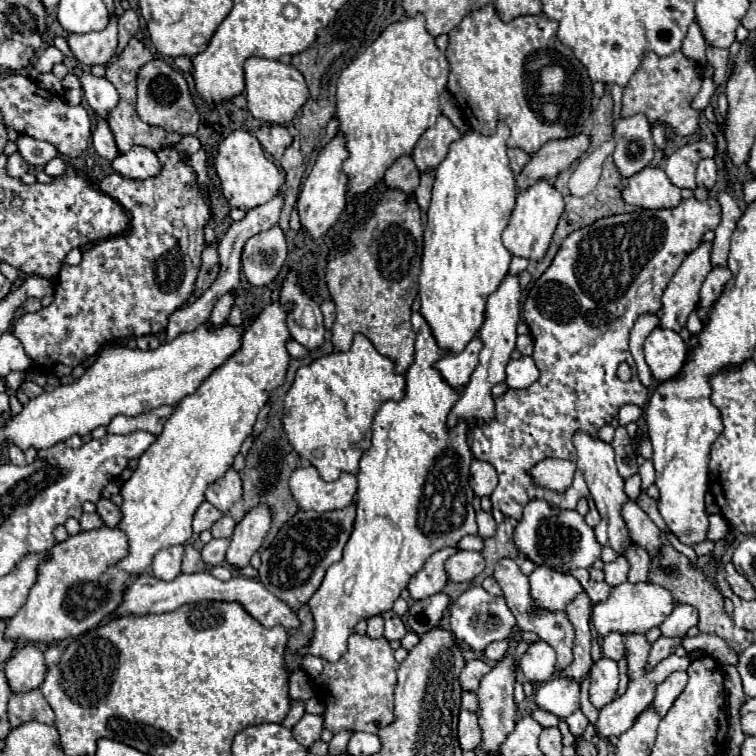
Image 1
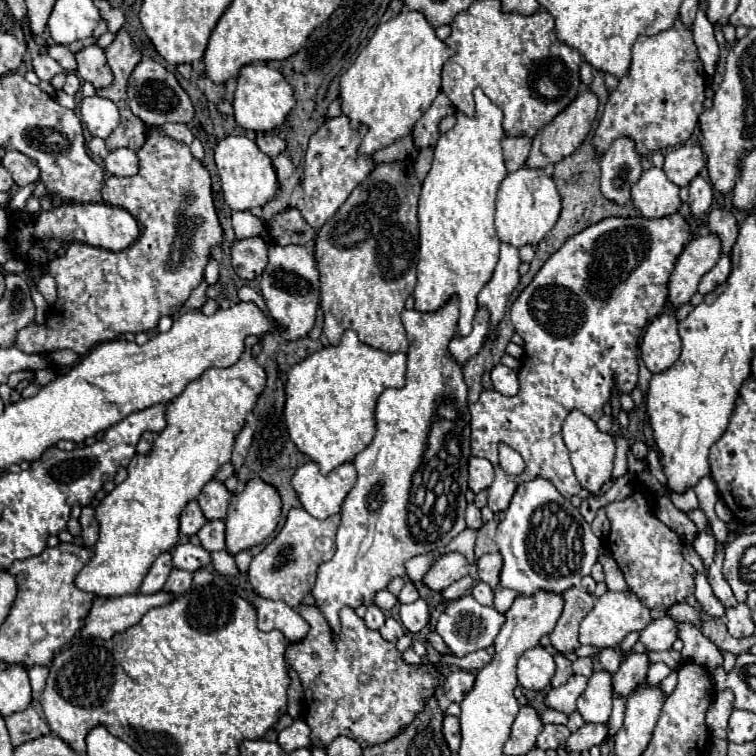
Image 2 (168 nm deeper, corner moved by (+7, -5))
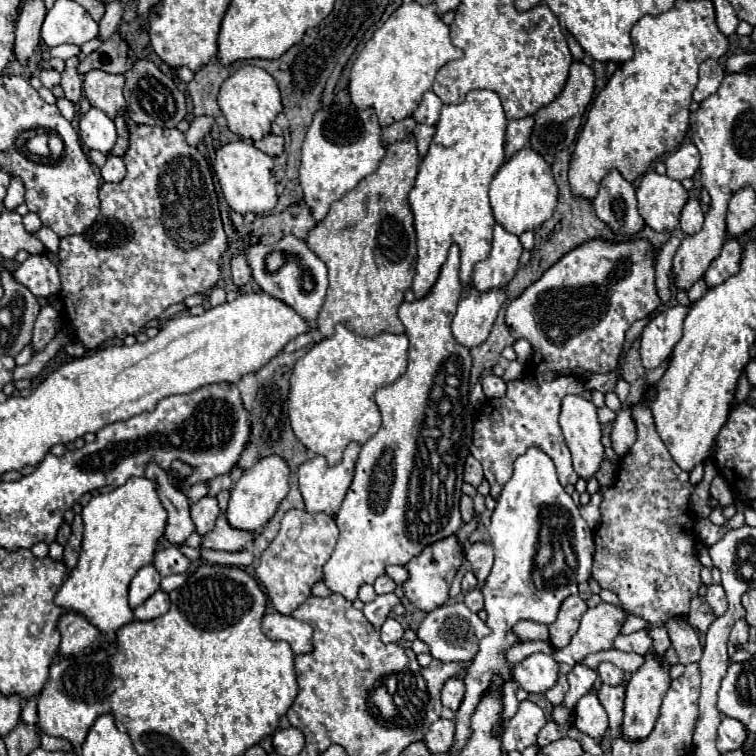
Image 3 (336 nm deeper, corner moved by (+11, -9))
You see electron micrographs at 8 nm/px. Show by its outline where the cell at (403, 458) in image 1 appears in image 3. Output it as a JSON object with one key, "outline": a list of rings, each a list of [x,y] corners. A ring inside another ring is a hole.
{"outline":[[[459,247],[449,249],[449,257],[441,267],[439,279],[431,291],[411,303],[403,301],[399,307],[399,319],[403,321],[409,337],[409,365],[405,375],[395,383],[377,391],[375,401],[379,405],[383,423],[381,429],[361,447],[353,483],[343,499],[341,509],[335,515],[339,527],[339,541],[333,555],[325,563],[325,583],[333,593],[341,593],[345,599],[355,601],[363,583],[375,583],[385,573],[387,563],[409,563],[423,547],[457,533],[461,521],[459,499],[463,485],[463,465],[469,455],[469,441],[473,433],[473,411],[469,407],[469,349],[453,339],[451,321],[457,311],[457,303],[463,295],[459,281]]]}

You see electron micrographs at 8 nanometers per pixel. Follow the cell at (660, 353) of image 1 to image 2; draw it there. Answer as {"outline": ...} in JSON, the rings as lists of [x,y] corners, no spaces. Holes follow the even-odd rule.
{"outline":[[[659,315],[653,319],[643,335],[641,359],[651,373],[669,369],[681,351],[681,339],[677,335],[677,321],[673,315]]]}

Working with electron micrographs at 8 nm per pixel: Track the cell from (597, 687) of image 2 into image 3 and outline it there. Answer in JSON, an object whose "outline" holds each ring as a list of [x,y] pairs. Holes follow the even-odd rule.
{"outline":[[[593,691],[583,695],[579,699],[579,703],[575,705],[573,725],[577,731],[581,731],[593,739],[603,737],[603,733],[607,731],[607,713]]]}

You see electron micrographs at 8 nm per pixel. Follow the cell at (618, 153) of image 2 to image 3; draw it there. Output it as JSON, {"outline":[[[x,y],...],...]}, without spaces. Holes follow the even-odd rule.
{"outline":[[[611,171],[593,201],[597,217],[617,235],[637,235],[645,229],[645,221],[637,211],[635,187],[621,177],[619,171]]]}

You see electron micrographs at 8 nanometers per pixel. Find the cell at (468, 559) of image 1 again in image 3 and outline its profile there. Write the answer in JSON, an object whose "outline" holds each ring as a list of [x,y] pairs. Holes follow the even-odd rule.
{"outline":[[[449,535],[437,543],[431,543],[429,547],[425,547],[425,551],[421,551],[421,555],[413,557],[405,567],[409,571],[409,579],[403,583],[403,591],[405,591],[405,597],[421,611],[429,613],[433,611],[435,607],[443,605],[447,599],[449,599],[449,587],[451,587],[451,581],[457,573],[457,569],[461,567],[461,561],[463,561],[465,553],[463,553],[463,547],[461,543],[457,541],[457,535]]]}

